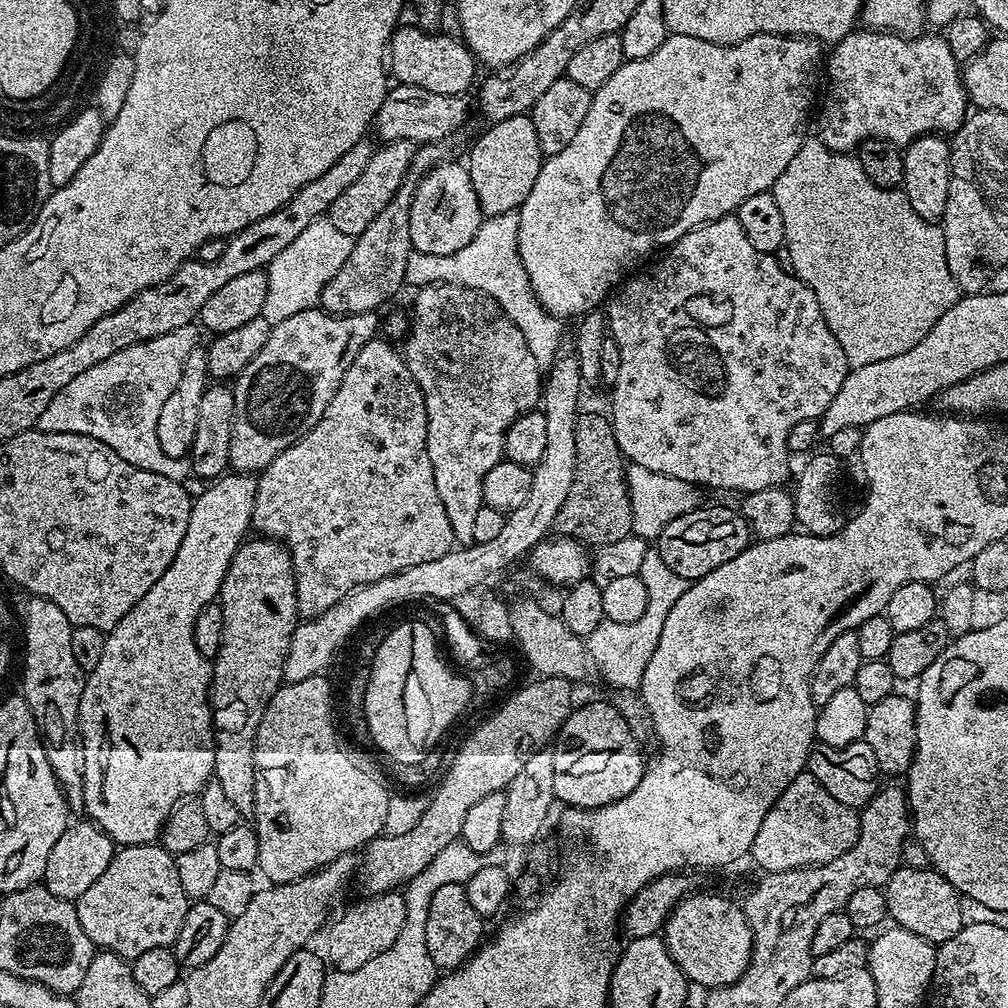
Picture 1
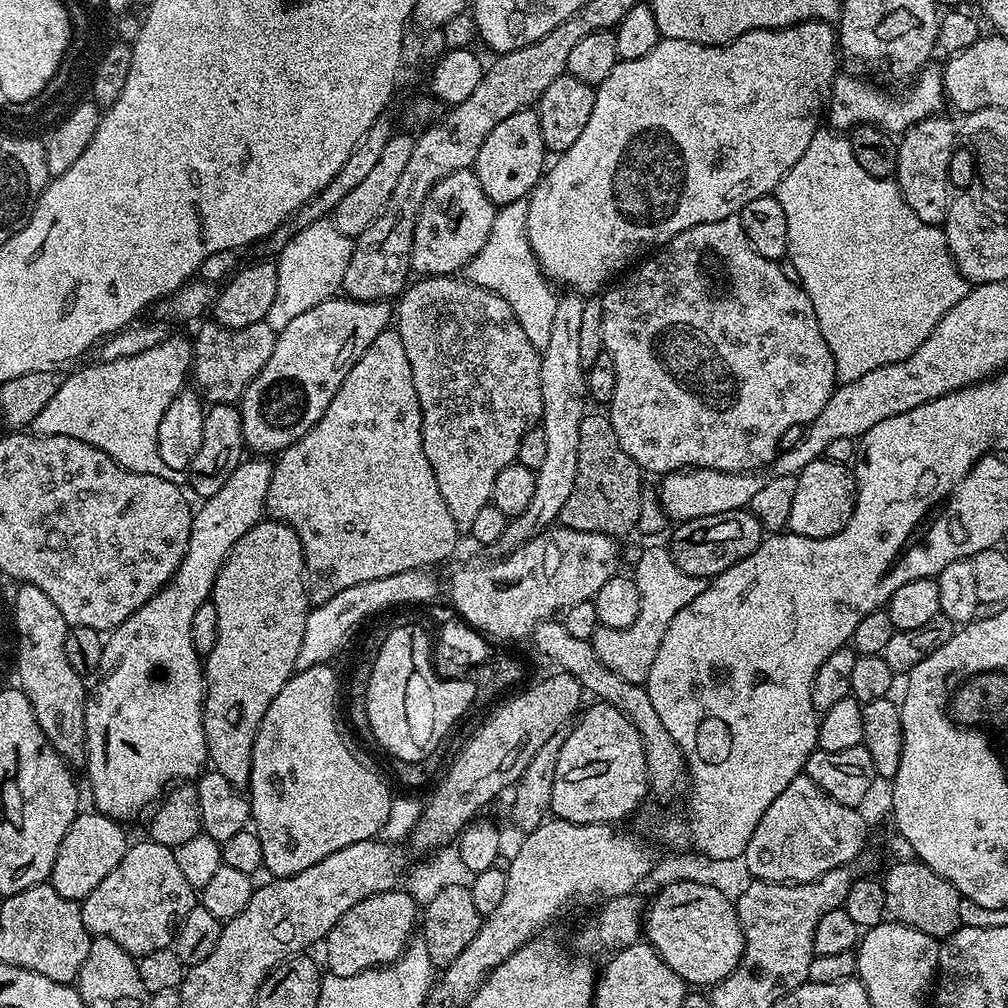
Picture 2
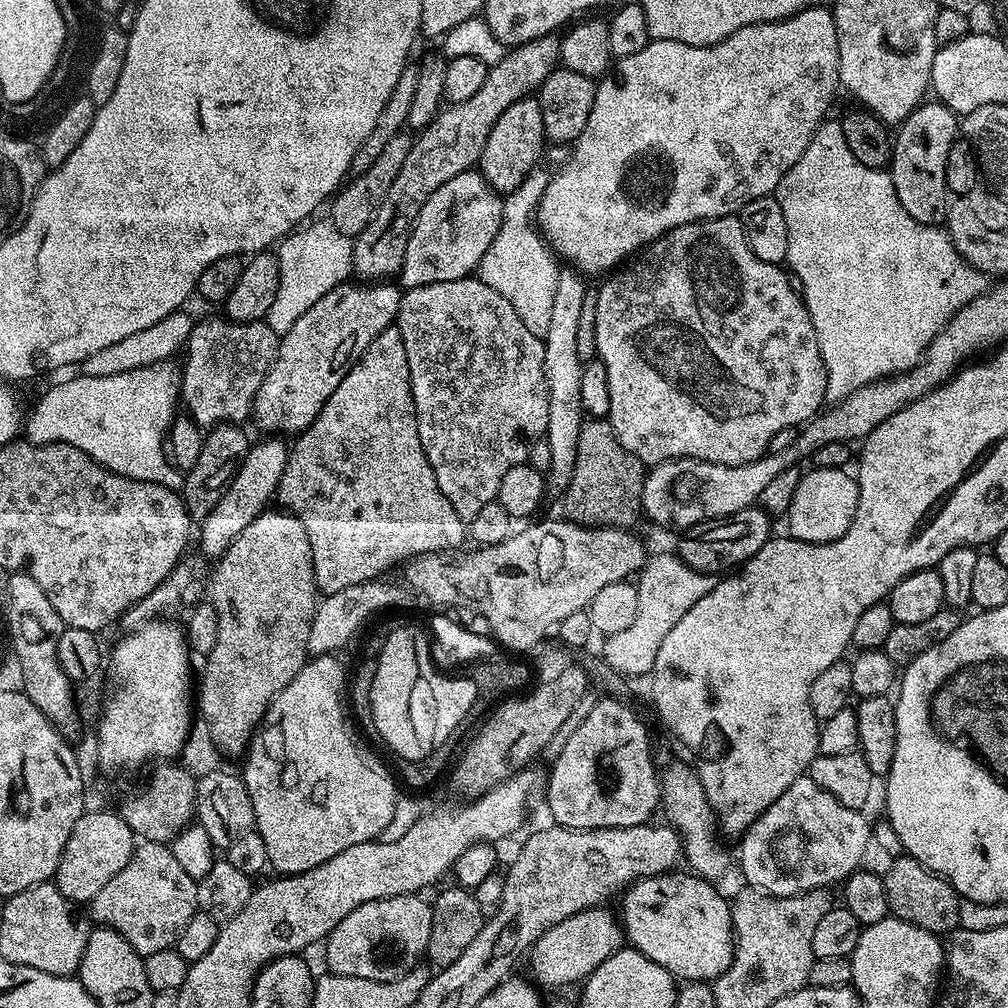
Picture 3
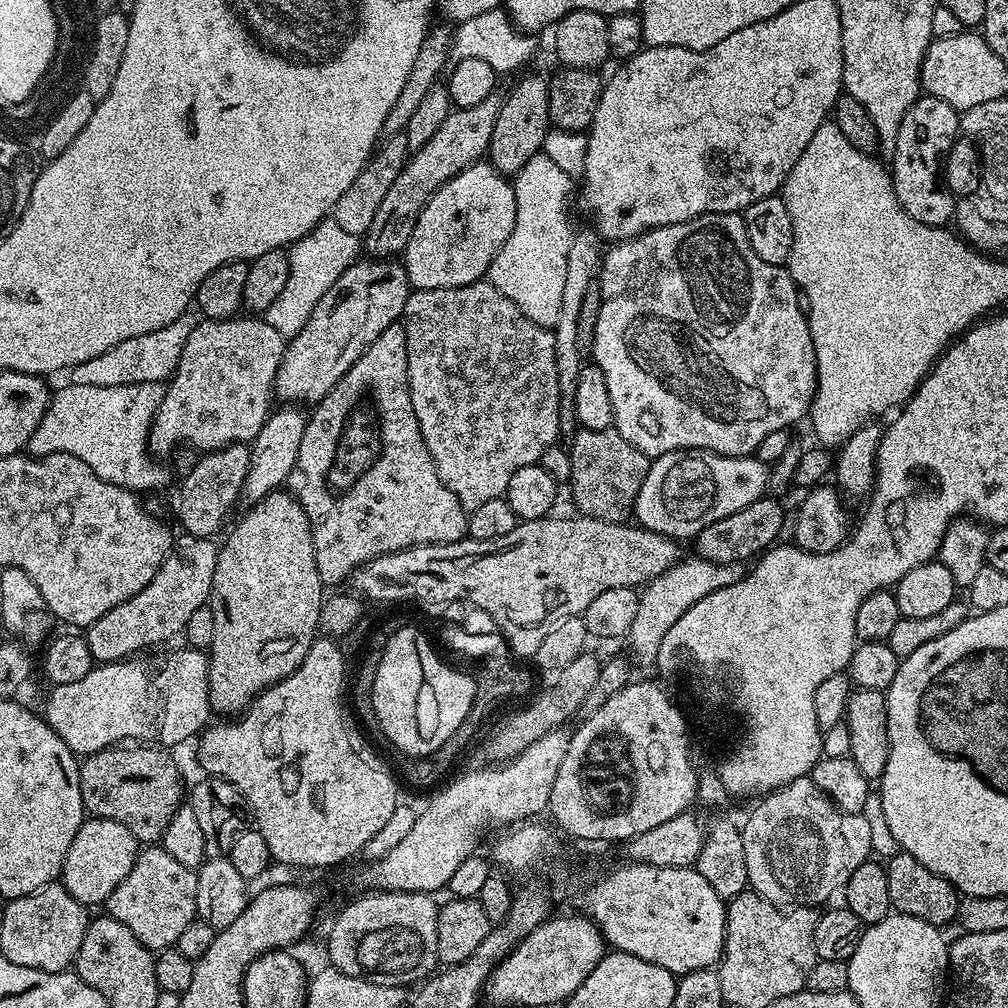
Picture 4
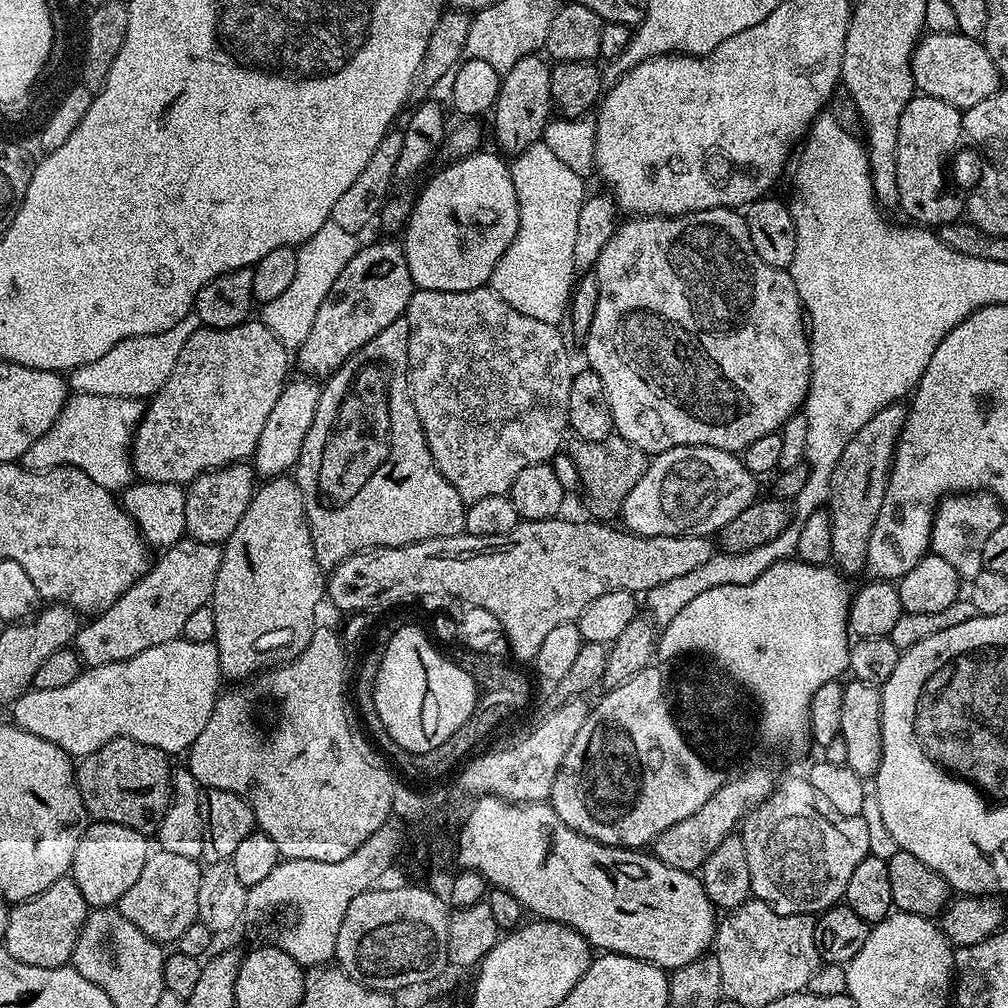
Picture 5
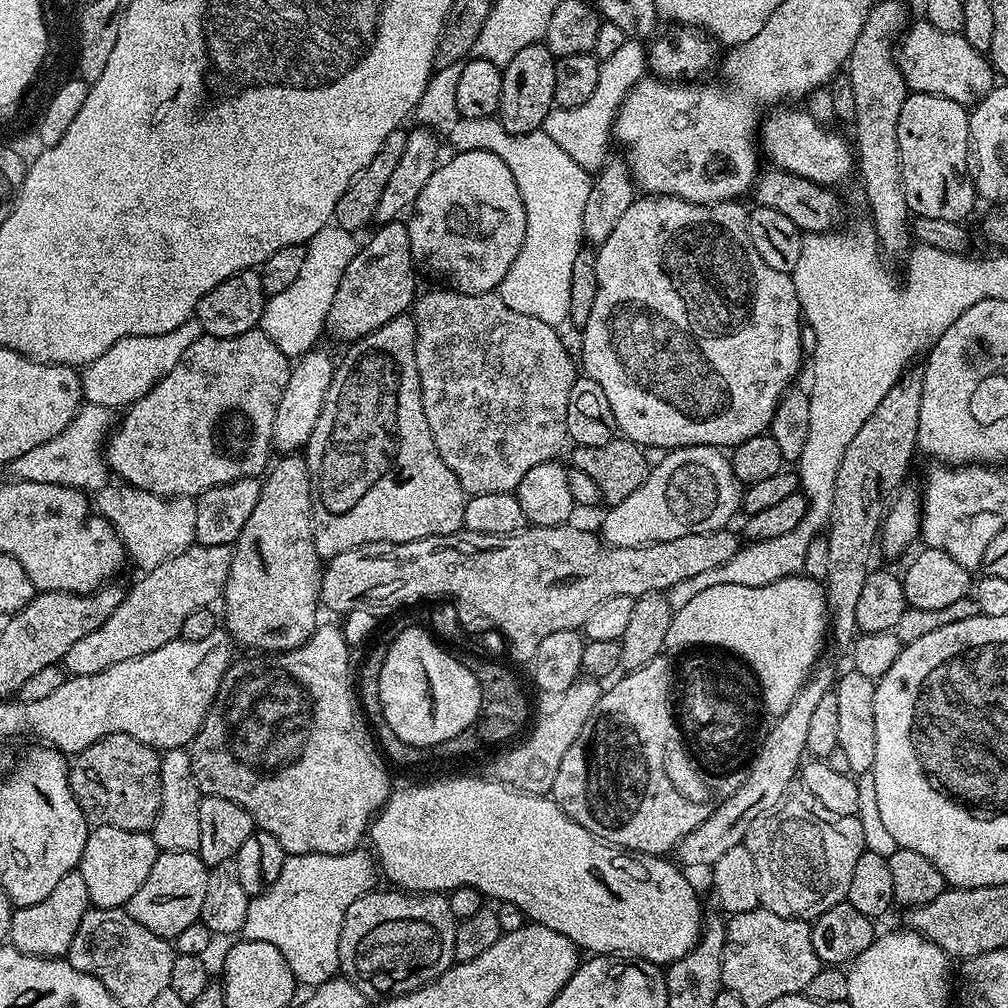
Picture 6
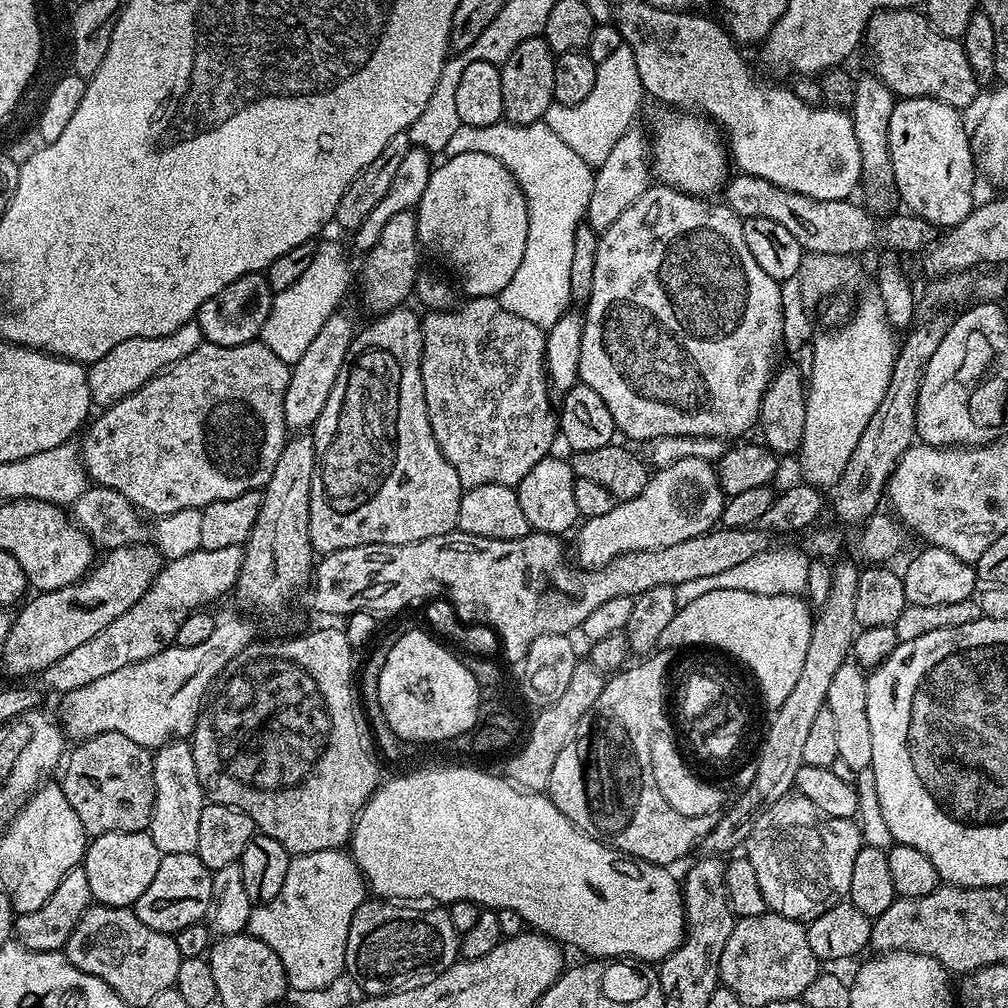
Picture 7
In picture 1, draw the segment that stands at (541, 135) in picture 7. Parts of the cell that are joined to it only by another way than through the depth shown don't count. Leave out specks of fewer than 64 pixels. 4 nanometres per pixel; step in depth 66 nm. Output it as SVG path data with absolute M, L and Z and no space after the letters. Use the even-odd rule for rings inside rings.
M519 211L489 216L481 219L478 234L474 234L474 238L470 238L470 242L466 242L466 246L462 246L462 250L458 250L454 254L438 256L436 254L422 254L413 250L406 262L404 279L409 285L412 284L411 287L413 289L424 288L428 284L457 284L470 290L478 290L482 294L494 298L498 302L500 309L514 322L514 326L518 326L518 330L522 330L522 338L526 338L526 346L530 346L530 354L534 354L534 362L538 362L541 370L547 370L551 368L557 356L561 355L562 348L560 348L560 343L564 340L565 321L559 316L549 314L536 301L530 286L530 278L526 274L526 266L522 262L520 251L518 250L519 225Z

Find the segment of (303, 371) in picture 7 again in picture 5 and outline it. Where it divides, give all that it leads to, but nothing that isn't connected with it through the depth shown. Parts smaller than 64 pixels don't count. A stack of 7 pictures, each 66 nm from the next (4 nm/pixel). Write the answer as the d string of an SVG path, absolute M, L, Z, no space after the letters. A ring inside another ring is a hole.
M300 374L289 379L284 385L282 394L278 394L278 402L266 417L266 426L262 430L262 438L258 440L254 467L257 477L271 478L291 473L302 454L302 442L306 442L306 434L310 434L310 426L314 422L314 414L318 410L321 385L313 377Z

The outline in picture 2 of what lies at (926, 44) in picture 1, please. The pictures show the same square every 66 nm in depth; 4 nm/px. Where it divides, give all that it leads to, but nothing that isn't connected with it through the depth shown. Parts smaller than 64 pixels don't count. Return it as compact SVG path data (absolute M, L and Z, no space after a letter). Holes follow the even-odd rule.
M925 66L914 76L912 85L901 96L887 96L872 84L859 80L856 76L837 75L832 82L826 105L827 127L841 134L859 128L861 124L871 124L873 128L883 128L889 134L902 134L910 126L926 118L943 113L946 108L944 74L939 67Z

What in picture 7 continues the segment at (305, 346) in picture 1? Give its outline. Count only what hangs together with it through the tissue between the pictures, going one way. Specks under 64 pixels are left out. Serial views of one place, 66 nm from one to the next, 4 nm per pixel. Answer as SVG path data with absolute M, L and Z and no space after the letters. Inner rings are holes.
M415 211L394 214L390 222L386 222L386 227L382 229L382 235L378 237L378 242L363 257L364 265L358 268L358 280L364 283L364 288L368 291L368 297L364 304L372 311L372 314L383 314L389 312L391 308L401 307L405 303L407 296L413 295L420 256L422 249L420 241L416 239L418 234L418 222Z

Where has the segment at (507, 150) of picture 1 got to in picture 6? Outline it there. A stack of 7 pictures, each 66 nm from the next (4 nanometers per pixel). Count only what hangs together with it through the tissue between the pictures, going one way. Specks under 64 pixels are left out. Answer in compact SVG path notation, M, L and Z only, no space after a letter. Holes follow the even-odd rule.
M541 42L526 46L515 58L502 70L502 94L500 95L500 111L498 119L506 130L510 130L516 136L527 132L537 131L543 125L546 114L552 107L556 95L554 94L554 70L557 57L553 56L547 44Z

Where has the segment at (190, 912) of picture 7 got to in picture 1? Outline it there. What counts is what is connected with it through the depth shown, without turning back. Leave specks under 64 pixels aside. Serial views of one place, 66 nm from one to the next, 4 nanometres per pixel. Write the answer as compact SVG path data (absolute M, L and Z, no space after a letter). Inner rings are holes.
M153 842L121 847L112 856L110 866L74 903L78 922L92 945L131 962L146 950L175 945L190 901L182 890L175 856Z

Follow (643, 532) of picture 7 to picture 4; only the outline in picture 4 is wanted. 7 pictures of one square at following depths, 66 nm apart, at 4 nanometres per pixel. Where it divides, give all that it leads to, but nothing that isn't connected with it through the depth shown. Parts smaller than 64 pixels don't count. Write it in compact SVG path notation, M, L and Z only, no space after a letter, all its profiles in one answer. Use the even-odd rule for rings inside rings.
M702 448L667 452L649 463L648 473L638 490L634 520L639 527L671 536L677 542L694 538L706 526L730 514L738 514L750 502L765 495L769 465L751 456L719 456Z

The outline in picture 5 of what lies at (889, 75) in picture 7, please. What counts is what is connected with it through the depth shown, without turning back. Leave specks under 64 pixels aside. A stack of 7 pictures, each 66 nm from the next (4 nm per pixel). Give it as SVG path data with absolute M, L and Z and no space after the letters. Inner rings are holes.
M959 32L921 35L920 43L912 51L912 82L923 95L933 96L961 110L978 106L982 98L1001 91L1000 71L979 39L962 36Z

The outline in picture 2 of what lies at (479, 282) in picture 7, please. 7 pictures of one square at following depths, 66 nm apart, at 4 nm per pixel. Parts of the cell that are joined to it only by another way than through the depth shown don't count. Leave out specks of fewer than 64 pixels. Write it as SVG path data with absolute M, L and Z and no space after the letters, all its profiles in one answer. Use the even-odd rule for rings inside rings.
M475 171L455 172L442 178L432 187L426 202L422 202L422 210L416 219L414 242L412 243L412 272L425 276L450 276L467 269L468 263L486 246L486 238L490 238L490 226L494 226L497 205L486 198L482 186L478 186Z

